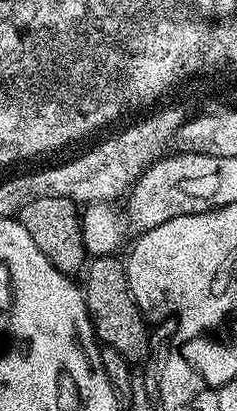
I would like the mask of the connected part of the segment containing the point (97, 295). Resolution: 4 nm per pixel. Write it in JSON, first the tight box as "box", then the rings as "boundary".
{"box":[82,254,150,364],"boundary":[[[111,254],[93,257],[87,263],[86,273],[83,275],[85,278],[82,281],[82,293],[97,339],[104,346],[122,352],[122,356],[129,363],[137,364],[136,362],[142,361],[148,354],[150,326],[130,292],[127,265],[118,259],[120,258]]]}

